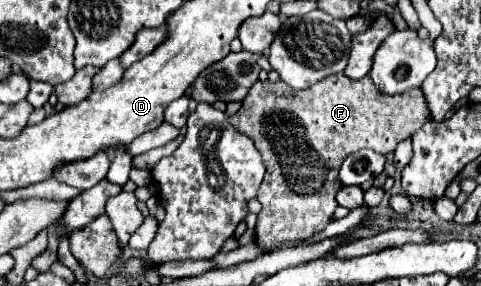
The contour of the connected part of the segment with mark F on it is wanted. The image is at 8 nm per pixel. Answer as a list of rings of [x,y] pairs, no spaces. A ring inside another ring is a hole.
[[[335,73],[319,81],[317,87],[309,87],[307,91],[291,91],[283,81],[257,81],[243,99],[241,109],[229,117],[229,123],[237,131],[253,139],[265,163],[265,179],[257,193],[263,209],[257,215],[255,243],[261,249],[273,249],[281,245],[281,241],[299,241],[319,235],[333,221],[333,213],[339,207],[335,195],[343,187],[339,183],[339,167],[343,159],[363,147],[387,155],[395,151],[399,141],[413,137],[429,119],[431,115],[421,89],[387,97],[377,91],[369,75],[353,81],[343,73]]]

